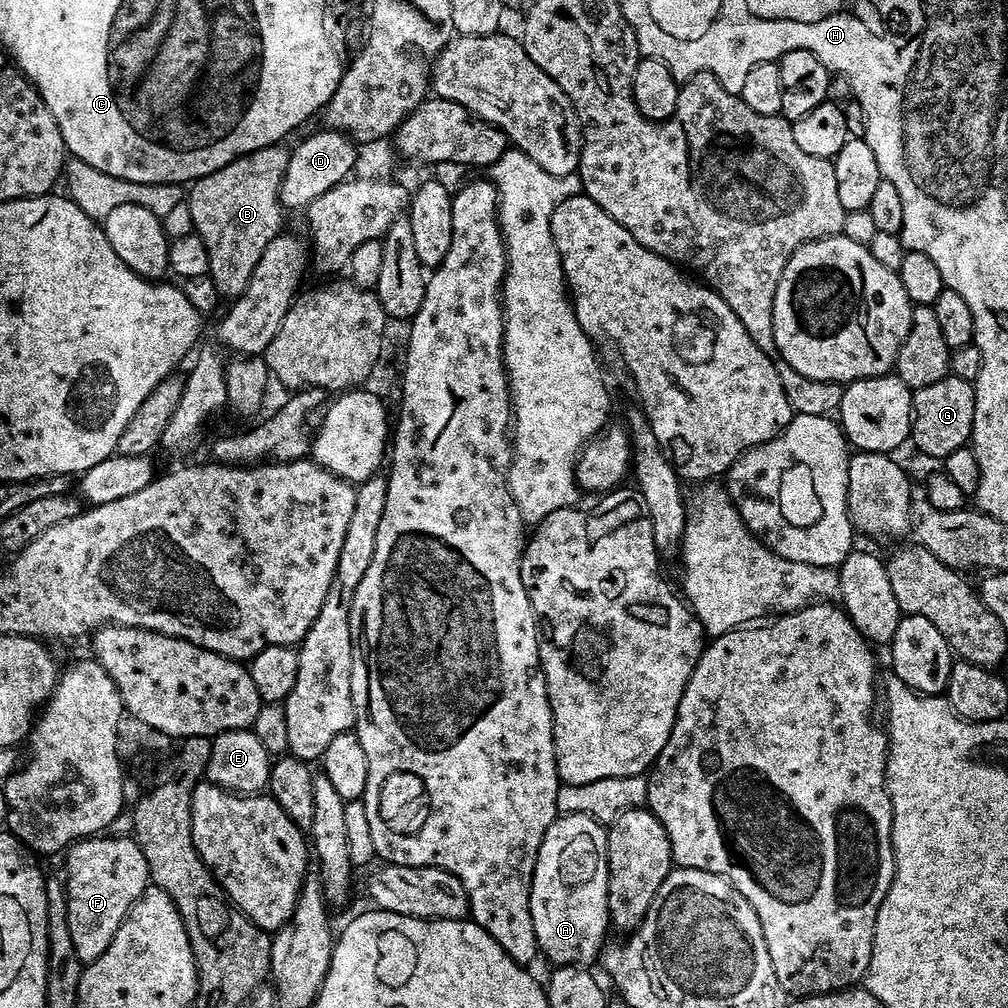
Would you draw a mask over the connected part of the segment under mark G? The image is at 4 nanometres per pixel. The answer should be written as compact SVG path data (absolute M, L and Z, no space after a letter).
M951 374L938 382L915 389L912 394L911 443L916 443L918 451L937 458L949 456L954 454L954 450L965 447L972 438L975 401L976 390L973 381Z

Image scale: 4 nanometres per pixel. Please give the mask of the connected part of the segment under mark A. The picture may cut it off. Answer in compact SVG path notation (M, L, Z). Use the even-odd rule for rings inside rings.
M570 813L568 815L557 815L556 821L548 827L542 838L542 846L536 855L536 865L532 871L532 901L530 902L532 921L534 922L534 934L536 935L536 947L541 957L549 960L549 965L559 966L562 964L574 964L577 966L591 965L591 960L601 955L605 947L604 935L610 932L610 921L608 919L608 833L605 825L595 820L586 813Z

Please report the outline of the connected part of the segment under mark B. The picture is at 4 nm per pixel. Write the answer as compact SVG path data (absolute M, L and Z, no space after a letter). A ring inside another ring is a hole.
M271 144L230 161L214 170L214 174L191 181L187 189L188 216L208 255L207 279L227 298L241 296L248 289L250 274L254 274L262 250L270 246L275 236L281 235L280 223L285 213L280 202L280 187L286 174L288 154L287 147Z

